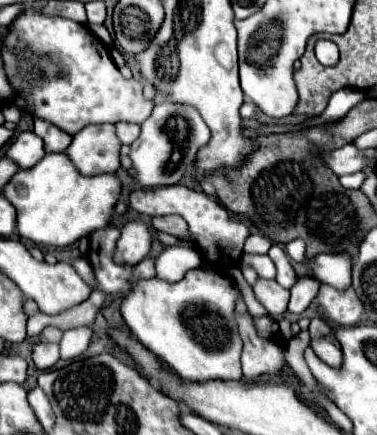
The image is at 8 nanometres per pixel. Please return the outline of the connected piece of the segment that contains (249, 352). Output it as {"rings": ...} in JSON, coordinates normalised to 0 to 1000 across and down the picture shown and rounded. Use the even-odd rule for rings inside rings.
{"rings":[[[626,722],[626,740],[631,740],[637,772],[647,782],[647,805],[642,805],[647,874],[674,878],[695,860],[743,855],[759,841],[759,828],[753,828],[759,800],[748,795],[748,786],[690,777],[663,726]]]}

